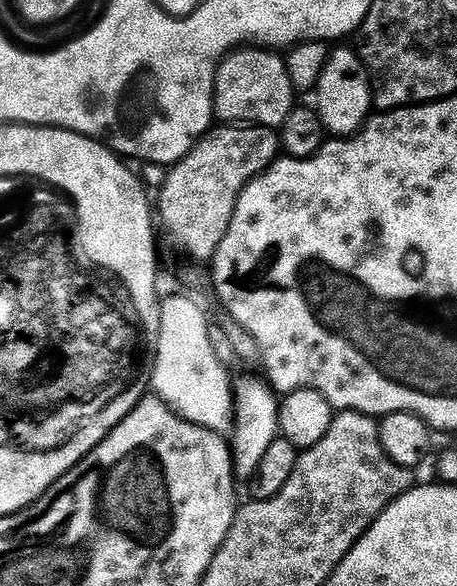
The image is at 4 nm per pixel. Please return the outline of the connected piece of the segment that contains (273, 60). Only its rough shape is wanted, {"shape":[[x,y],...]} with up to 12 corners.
{"shape":[[263,46],[223,57],[215,116],[282,129],[297,106],[286,59]]}

